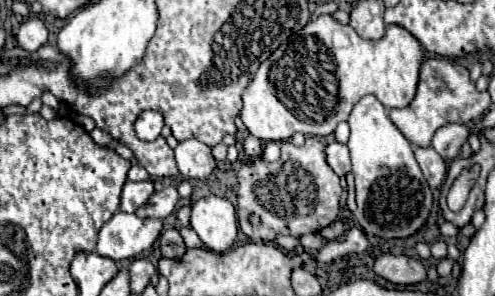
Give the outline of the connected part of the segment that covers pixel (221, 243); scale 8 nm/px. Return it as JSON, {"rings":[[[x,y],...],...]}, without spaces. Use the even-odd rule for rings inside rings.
{"rings":[[[219,196],[199,198],[191,210],[191,228],[199,234],[205,248],[213,252],[229,250],[239,232],[233,204]]]}

